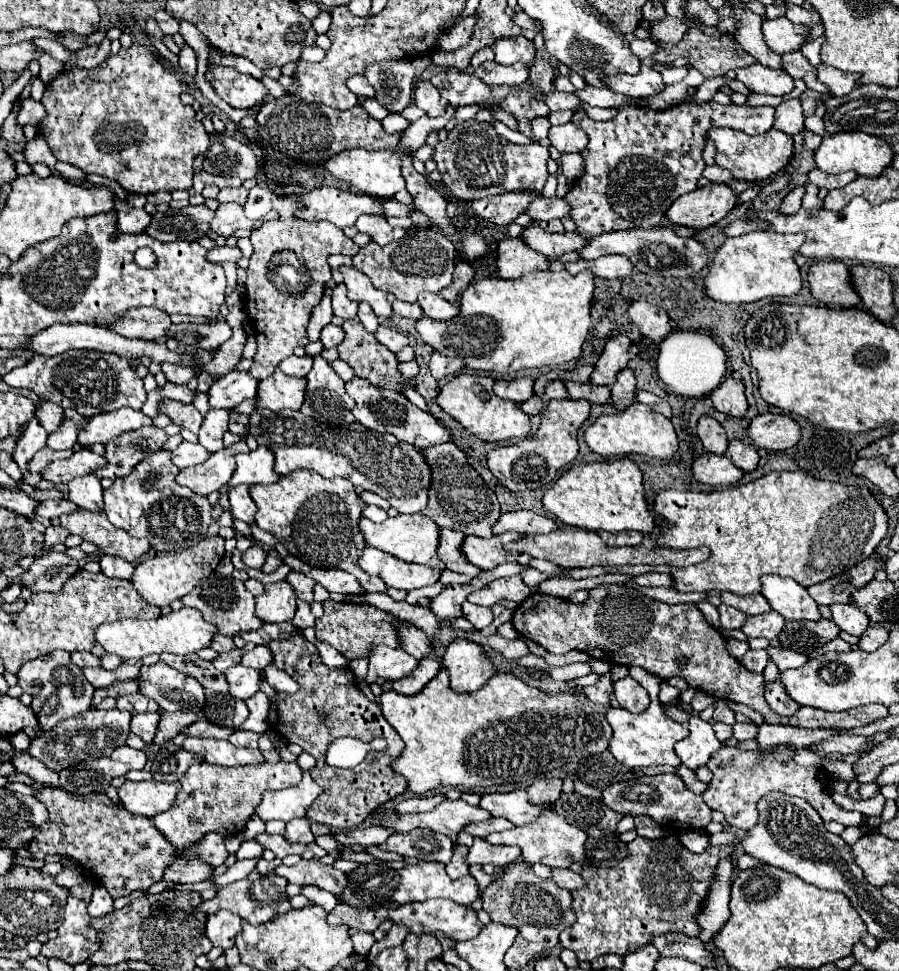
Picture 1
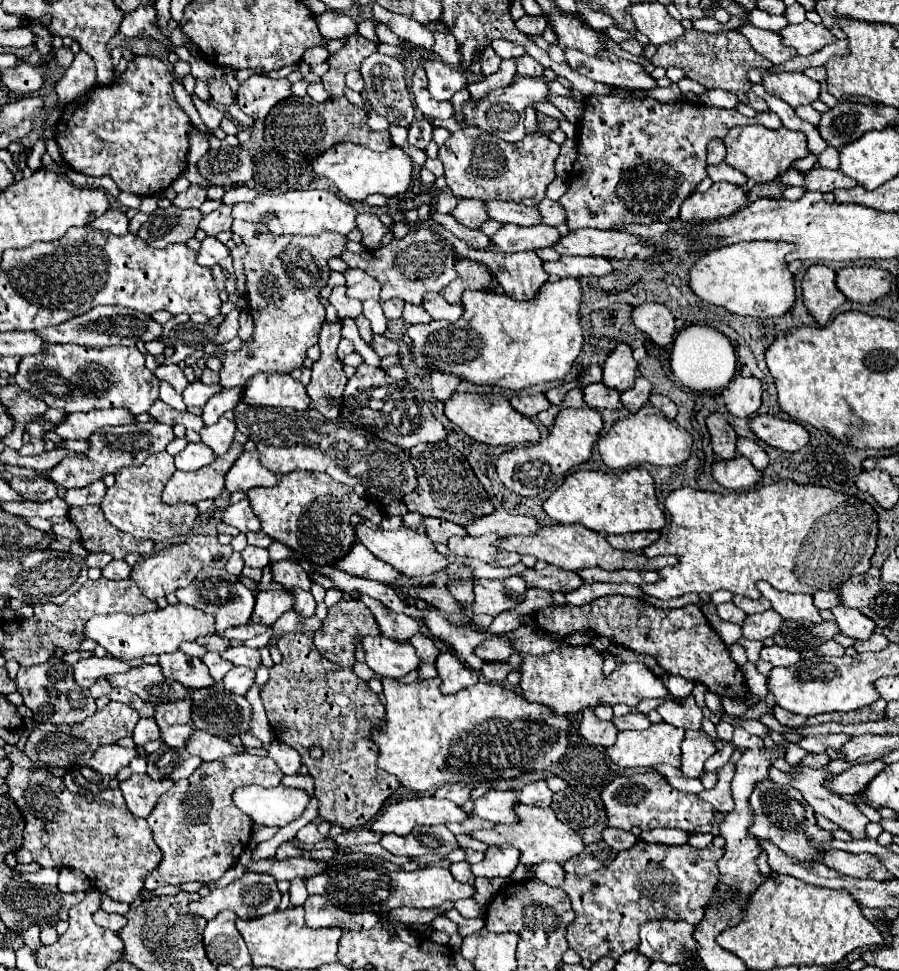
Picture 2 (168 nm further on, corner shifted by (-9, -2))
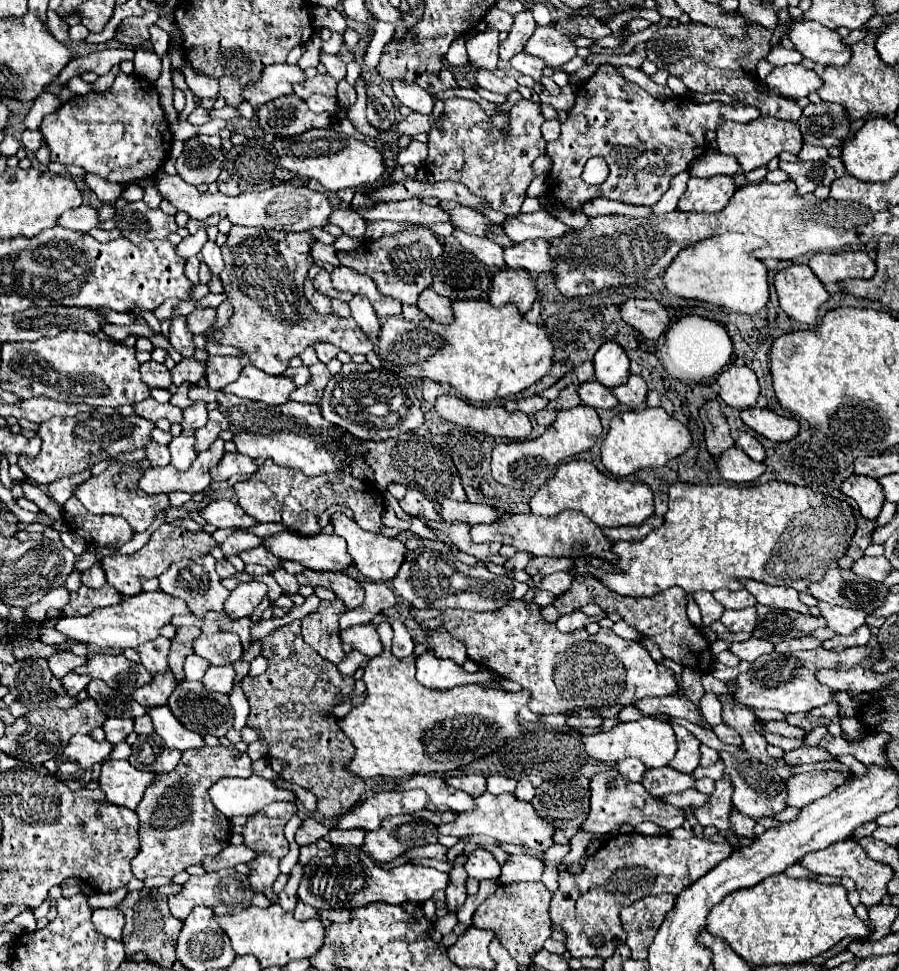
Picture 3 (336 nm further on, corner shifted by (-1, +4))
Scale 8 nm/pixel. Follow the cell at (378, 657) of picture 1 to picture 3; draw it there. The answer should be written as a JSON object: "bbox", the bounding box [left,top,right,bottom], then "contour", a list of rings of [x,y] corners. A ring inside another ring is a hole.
{"bbox":[340,623,382,657],"contour":[[[372,623],[340,629],[340,641],[348,643],[352,649],[356,649],[368,657],[378,657],[382,653],[382,643],[376,633],[376,625],[372,625]]]}

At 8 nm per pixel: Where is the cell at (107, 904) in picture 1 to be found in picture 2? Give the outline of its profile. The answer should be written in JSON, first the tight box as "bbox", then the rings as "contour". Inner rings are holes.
{"bbox":[94,909,126,933],"contour":[[[100,909],[100,911],[94,913],[94,923],[118,933],[126,925],[126,919],[122,915],[118,915],[118,913],[106,913],[106,911]]]}

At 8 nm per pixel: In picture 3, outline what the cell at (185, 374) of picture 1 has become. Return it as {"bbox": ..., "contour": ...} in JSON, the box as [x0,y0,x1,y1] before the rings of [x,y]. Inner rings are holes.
{"bbox":[140,361,172,389],"contour":[[[148,361],[140,365],[140,373],[144,383],[148,383],[148,387],[158,387],[158,389],[168,389],[172,379],[170,379],[170,371],[166,369],[166,365],[156,363],[156,361]]]}

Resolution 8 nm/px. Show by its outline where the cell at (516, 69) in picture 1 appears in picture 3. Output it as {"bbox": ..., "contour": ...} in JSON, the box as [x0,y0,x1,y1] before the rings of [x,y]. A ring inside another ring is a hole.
{"bbox":[510,53,546,83],"contour":[[[518,53],[516,57],[512,57],[512,59],[510,59],[510,65],[512,65],[512,69],[516,69],[518,73],[532,77],[536,83],[540,83],[540,79],[542,79],[542,69],[546,67],[546,63],[544,63],[542,59],[536,59],[536,57],[526,55],[526,53]]]}

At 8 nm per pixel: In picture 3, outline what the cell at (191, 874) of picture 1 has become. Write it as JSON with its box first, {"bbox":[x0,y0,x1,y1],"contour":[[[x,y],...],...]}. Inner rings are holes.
{"bbox":[132,745,252,879],"contour":[[[222,745],[184,751],[178,767],[170,773],[156,775],[148,785],[144,799],[136,807],[140,817],[140,853],[132,859],[136,879],[162,875],[174,877],[190,865],[200,865],[206,855],[216,855],[228,845],[230,823],[216,811],[208,799],[208,789],[222,777],[250,777],[252,761],[246,753]]]}

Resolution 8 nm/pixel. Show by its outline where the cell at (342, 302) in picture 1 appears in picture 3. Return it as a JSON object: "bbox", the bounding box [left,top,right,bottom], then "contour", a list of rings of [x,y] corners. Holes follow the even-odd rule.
{"bbox":[314,269,352,301],"contour":[[[320,269],[320,273],[314,277],[314,287],[324,293],[326,297],[336,297],[336,299],[342,299],[342,301],[350,301],[352,299],[352,293],[340,293],[340,291],[334,291],[332,287],[332,281],[330,281],[330,273]]]}

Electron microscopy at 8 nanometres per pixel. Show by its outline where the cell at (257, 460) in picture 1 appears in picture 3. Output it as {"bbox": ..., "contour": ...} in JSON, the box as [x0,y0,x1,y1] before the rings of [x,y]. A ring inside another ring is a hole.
{"bbox":[210,453,256,482],"contour":[[[226,453],[218,465],[212,467],[210,475],[217,482],[226,481],[232,475],[252,475],[256,471],[256,463],[252,457],[240,453]]]}

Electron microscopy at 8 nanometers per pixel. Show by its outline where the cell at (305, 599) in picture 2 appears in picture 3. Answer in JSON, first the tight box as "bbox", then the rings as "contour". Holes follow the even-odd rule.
{"bbox":[272,569,298,593],"contour":[[[276,569],[272,573],[272,577],[276,579],[276,583],[286,591],[286,593],[298,593],[298,581],[294,575],[290,575],[286,569]]]}

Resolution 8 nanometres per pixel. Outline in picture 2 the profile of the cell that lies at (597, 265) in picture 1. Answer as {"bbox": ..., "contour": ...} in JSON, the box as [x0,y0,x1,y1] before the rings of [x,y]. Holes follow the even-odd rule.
{"bbox":[544,257,614,277],"contour":[[[562,257],[554,263],[544,263],[548,275],[564,277],[586,277],[586,275],[610,275],[614,271],[612,263],[604,257]]]}

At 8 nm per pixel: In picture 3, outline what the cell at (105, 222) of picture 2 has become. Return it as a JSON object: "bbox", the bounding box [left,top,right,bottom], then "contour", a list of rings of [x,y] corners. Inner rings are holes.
{"bbox":[56,205,98,233],"contour":[[[80,205],[72,211],[66,211],[64,215],[60,215],[60,219],[56,219],[56,225],[70,229],[70,231],[78,231],[78,233],[88,233],[90,229],[98,227],[98,217],[96,211],[88,205]]]}

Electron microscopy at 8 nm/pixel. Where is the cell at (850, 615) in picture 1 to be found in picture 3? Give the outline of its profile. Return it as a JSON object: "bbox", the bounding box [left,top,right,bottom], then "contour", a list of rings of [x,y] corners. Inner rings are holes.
{"bbox":[818,601,866,635],"contour":[[[818,601],[818,609],[820,615],[826,619],[826,627],[838,635],[850,635],[856,627],[866,621],[866,613],[860,609],[846,609],[824,601]]]}

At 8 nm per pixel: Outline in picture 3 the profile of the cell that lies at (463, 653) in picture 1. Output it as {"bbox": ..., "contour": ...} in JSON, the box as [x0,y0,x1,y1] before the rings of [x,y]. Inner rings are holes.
{"bbox":[416,651,494,689],"contour":[[[430,651],[416,657],[416,679],[428,689],[452,689],[466,683],[494,683],[494,675],[490,671],[466,673],[460,665],[452,663],[450,659],[438,659]]]}

